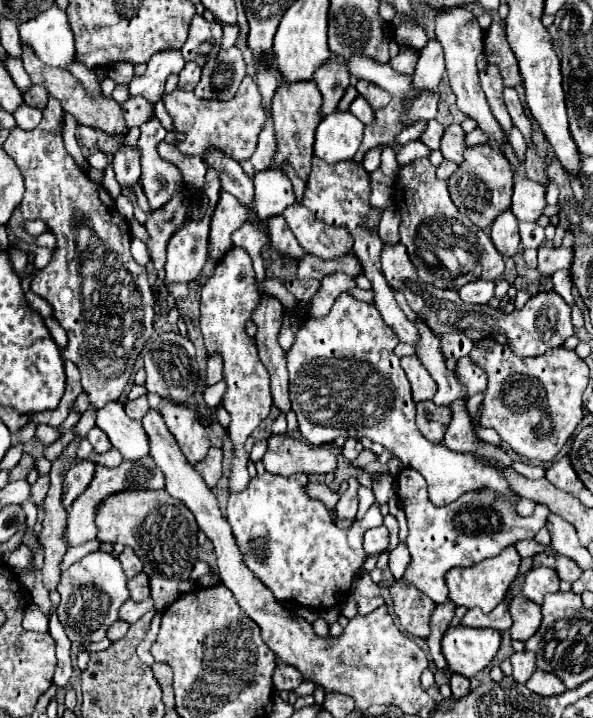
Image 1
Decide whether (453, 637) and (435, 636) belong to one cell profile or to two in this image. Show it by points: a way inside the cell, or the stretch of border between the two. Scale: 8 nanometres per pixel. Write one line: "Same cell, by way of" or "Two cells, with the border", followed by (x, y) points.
Two cells, with the border (447, 670), (448, 663), (446, 658), (444, 658), (444, 654), (442, 654), (441, 641), (444, 632), (454, 622)

